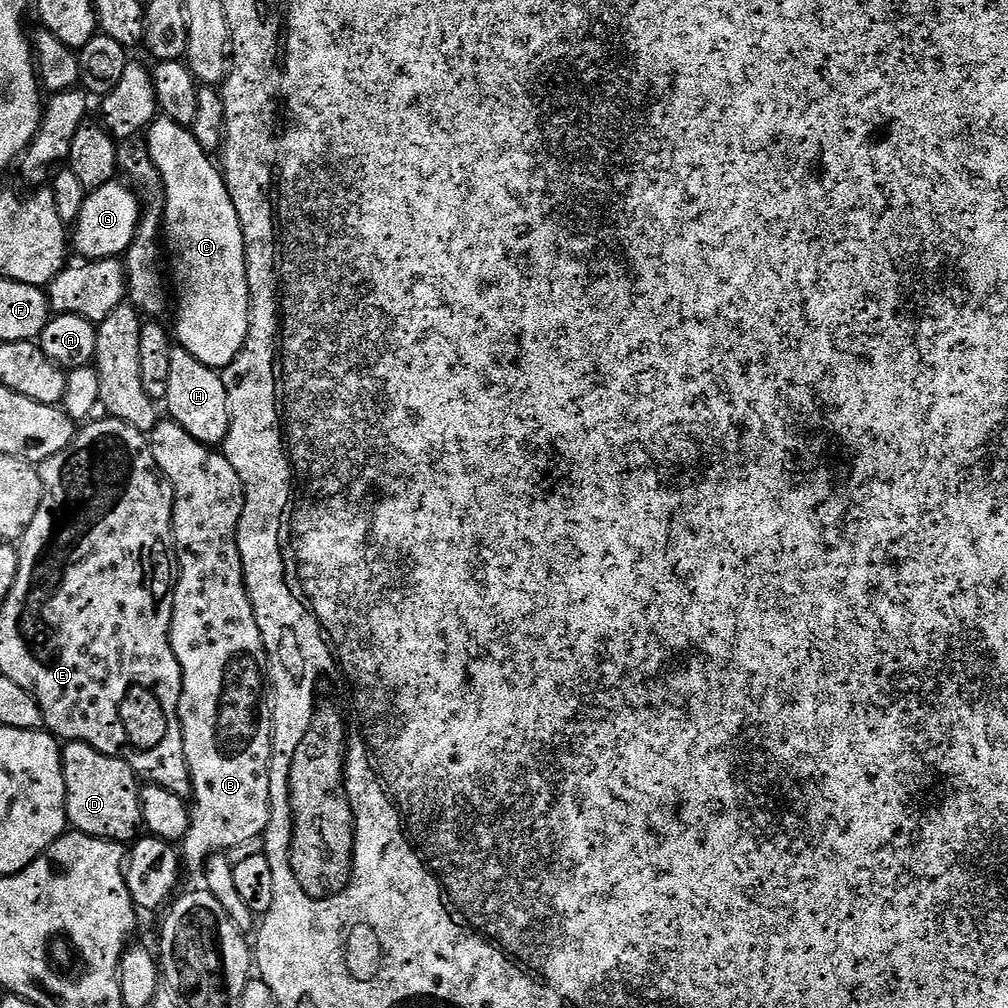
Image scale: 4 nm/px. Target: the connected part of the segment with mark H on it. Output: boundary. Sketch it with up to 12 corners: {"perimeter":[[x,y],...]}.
{"perimeter":[[173,347],[167,415],[198,442],[230,430],[224,377]]}

